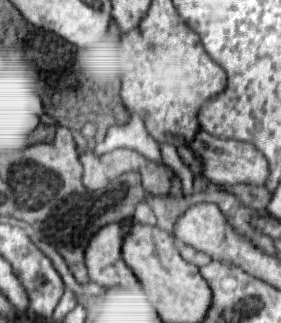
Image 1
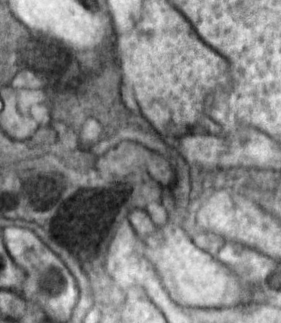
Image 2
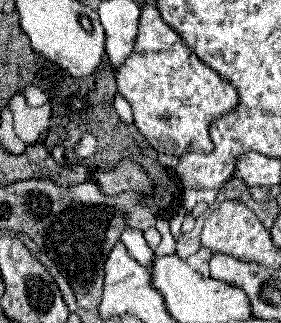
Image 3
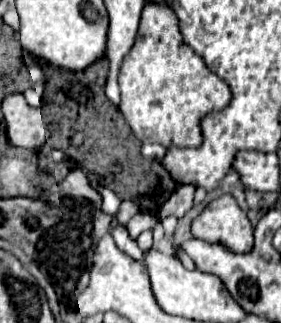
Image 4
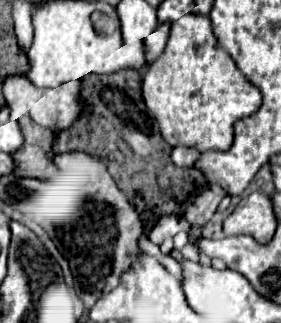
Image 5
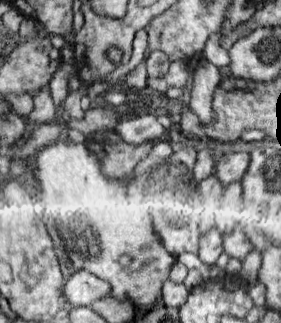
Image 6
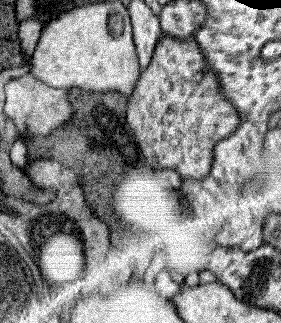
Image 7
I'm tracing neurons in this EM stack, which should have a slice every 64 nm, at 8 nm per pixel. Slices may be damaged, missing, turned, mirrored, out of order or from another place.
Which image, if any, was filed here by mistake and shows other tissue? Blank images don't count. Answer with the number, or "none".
6

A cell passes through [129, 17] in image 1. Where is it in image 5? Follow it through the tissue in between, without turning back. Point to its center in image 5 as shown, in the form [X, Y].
[139, 22]

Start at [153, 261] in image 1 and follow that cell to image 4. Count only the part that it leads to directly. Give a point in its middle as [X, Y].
[200, 297]

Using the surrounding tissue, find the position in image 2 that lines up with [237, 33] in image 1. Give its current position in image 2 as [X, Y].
[230, 17]

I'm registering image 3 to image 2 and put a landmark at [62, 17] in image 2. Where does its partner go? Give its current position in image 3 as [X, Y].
[60, 32]

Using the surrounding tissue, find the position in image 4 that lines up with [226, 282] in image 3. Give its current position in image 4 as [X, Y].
[207, 277]

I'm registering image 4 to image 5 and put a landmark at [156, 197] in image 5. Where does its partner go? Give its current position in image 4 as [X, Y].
[131, 199]

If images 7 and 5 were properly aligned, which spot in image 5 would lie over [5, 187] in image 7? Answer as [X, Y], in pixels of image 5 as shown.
[35, 182]

